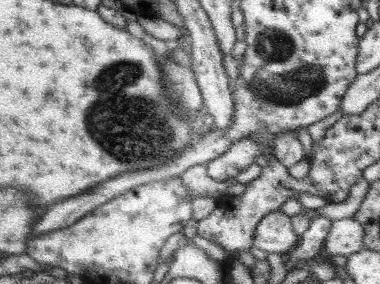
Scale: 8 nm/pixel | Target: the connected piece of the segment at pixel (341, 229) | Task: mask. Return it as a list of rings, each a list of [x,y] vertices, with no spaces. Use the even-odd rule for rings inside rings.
[[[340,218],[330,223],[324,239],[324,250],[331,256],[348,256],[362,249],[362,228],[352,218]]]

